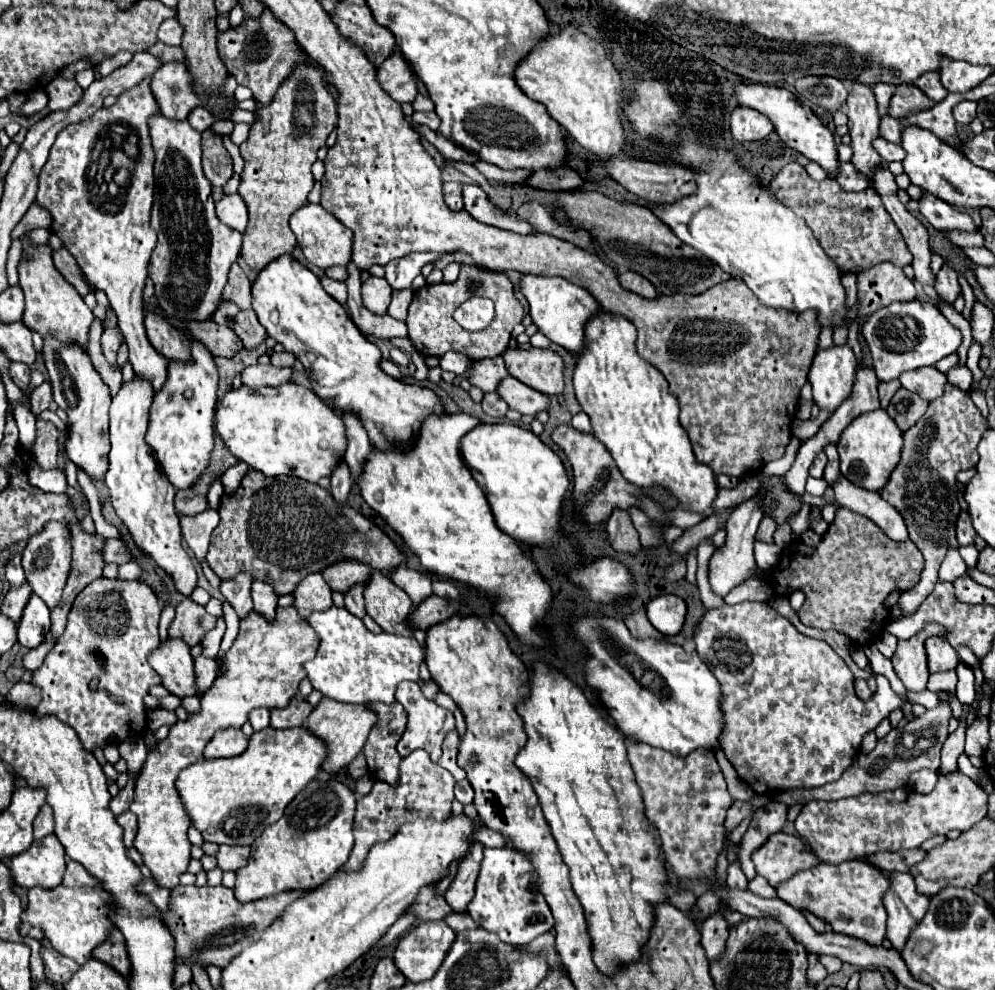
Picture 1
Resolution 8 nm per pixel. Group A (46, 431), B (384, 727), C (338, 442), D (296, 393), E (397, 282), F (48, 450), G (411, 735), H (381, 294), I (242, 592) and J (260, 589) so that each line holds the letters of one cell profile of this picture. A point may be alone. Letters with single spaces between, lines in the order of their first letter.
A F
B
C D
E
G
H
I
J

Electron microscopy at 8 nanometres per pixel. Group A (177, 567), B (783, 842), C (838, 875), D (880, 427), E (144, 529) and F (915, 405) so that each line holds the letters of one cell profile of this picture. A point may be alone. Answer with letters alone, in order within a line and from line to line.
A E
B
C
D
F

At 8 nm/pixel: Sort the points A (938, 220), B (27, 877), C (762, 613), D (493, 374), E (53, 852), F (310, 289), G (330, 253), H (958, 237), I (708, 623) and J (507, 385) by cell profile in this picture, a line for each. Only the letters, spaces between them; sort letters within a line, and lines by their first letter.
A
B E
C I
D
F
G
H
J

